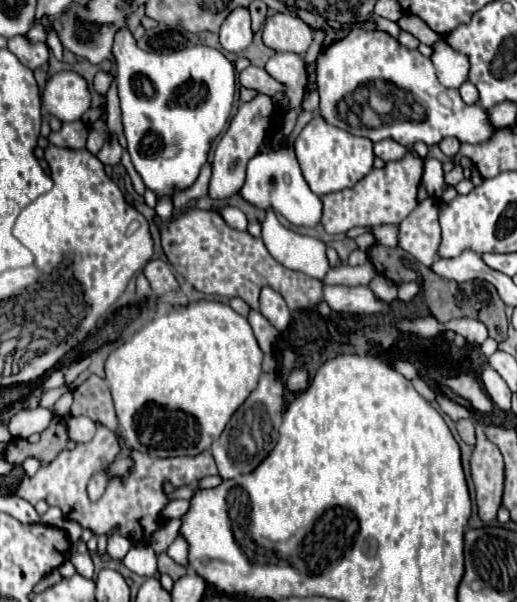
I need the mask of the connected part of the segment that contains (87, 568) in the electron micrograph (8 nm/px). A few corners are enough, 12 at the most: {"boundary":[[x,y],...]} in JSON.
{"boundary":[[76,542],[79,554],[71,558],[77,572],[93,578],[91,554],[85,542]]}

